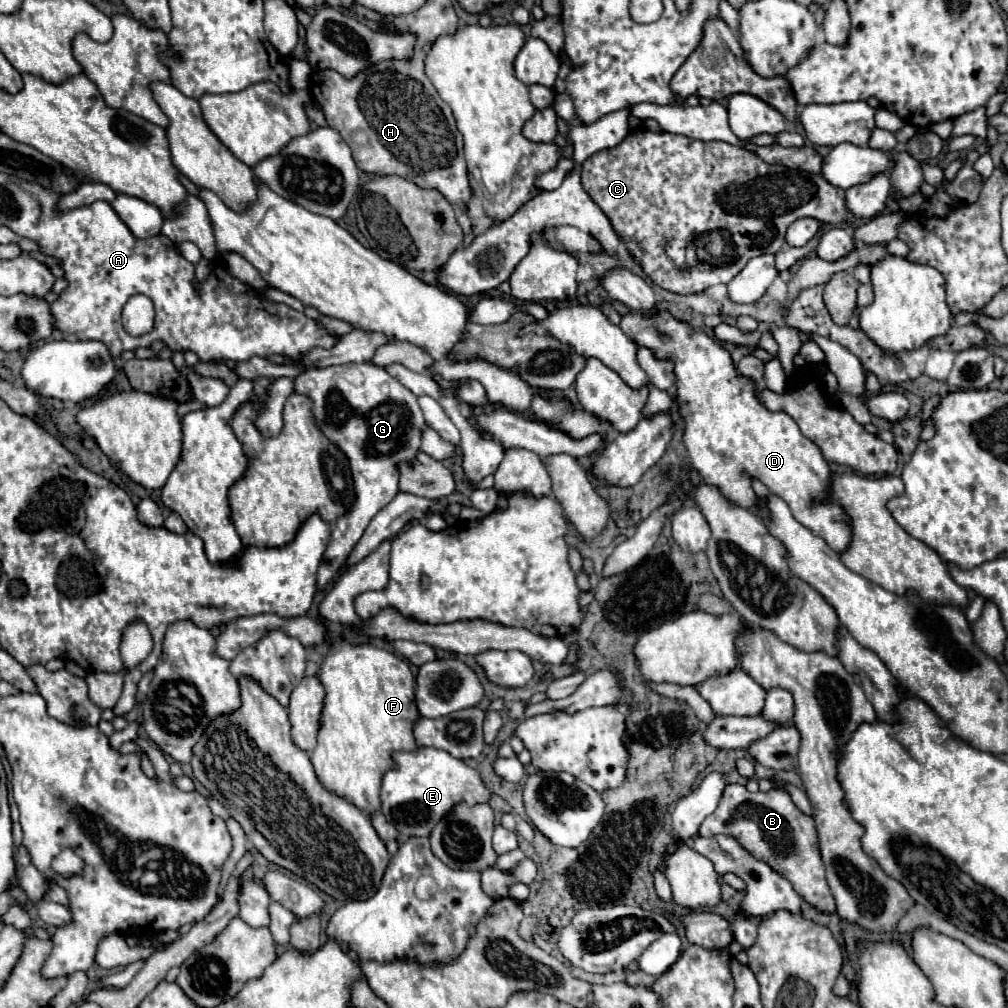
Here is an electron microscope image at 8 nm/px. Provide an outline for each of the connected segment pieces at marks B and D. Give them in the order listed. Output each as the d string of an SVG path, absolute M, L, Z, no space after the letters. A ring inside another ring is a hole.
M726 785L716 811L700 825L700 837L714 835L734 837L754 859L770 865L778 875L788 879L808 905L820 913L836 913L834 897L824 877L814 819L802 813L784 789L774 787L770 791L750 793L744 785Z
M628 313L622 317L620 323L622 331L634 339L638 345L650 347L656 357L660 359L672 359L676 363L676 393L680 401L680 413L686 421L684 427L684 443L690 455L690 461L694 469L702 475L704 483L710 487L718 487L722 495L728 499L728 503L734 503L738 507L746 507L754 515L762 519L770 519L770 511L762 507L762 497L758 497L752 489L752 481L762 481L772 495L778 495L784 499L792 511L792 515L806 527L810 527L816 535L826 539L830 547L836 553L844 553L852 543L852 519L848 517L846 509L840 503L834 503L830 499L832 489L832 471L828 461L824 459L820 447L812 443L808 437L802 435L796 421L786 413L772 413L768 411L756 397L758 385L750 379L744 379L738 375L736 367L732 365L730 353L716 343L712 337L708 337L704 331L692 329L688 323L676 321L668 313L656 313L654 317L646 317L642 313ZM658 333L668 333L670 339L662 341Z

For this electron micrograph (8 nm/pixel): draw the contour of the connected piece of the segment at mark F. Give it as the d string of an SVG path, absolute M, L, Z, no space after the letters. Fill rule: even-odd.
M340 641L330 649L330 655L324 659L318 677L326 687L326 699L324 699L320 733L318 733L318 745L310 753L314 771L322 787L326 787L330 793L350 801L366 815L378 813L382 807L380 805L382 775L396 767L392 753L418 749L412 731L420 719L414 701L414 675L402 659L398 659L394 653L386 649L378 649L372 645L350 645Z

